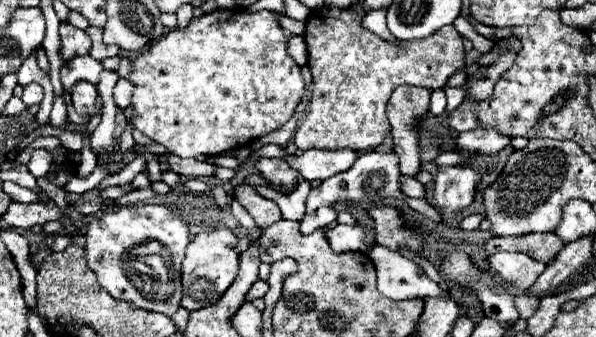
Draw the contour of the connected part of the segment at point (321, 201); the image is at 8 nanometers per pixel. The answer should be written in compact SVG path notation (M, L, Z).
M366 152L362 156L358 156L358 160L354 162L354 166L346 172L340 172L328 180L324 180L318 188L310 190L310 196L306 200L306 214L300 220L300 232L302 234L312 234L318 228L326 228L330 226L338 212L334 210L336 202L348 200L348 202L368 202L368 204L376 204L384 198L398 198L404 204L408 204L412 210L424 214L424 216L432 219L436 223L441 223L440 213L428 204L428 200L414 200L402 194L400 190L400 170L398 170L398 158L394 152L388 154L380 154L380 152Z

